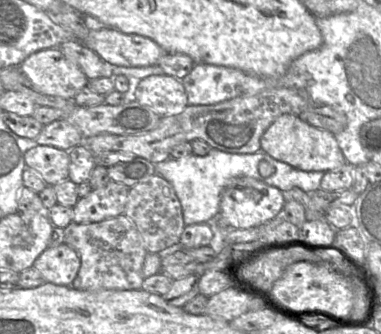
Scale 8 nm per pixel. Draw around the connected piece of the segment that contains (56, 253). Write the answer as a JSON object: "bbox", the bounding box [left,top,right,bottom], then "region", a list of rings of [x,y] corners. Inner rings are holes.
{"bbox":[33,244,81,286],"region":[[[61,244],[48,247],[35,260],[33,267],[39,271],[46,283],[70,286],[80,270],[81,258],[75,249]]]}

